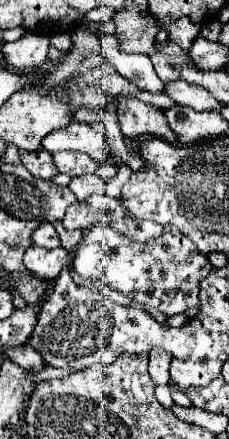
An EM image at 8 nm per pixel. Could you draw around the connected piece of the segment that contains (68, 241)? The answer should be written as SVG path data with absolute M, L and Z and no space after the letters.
M51 222L53 224L53 228L57 230L57 234L59 234L59 238L61 238L61 246L65 248L65 250L75 250L75 246L79 244L79 240L81 240L81 232L79 230L75 230L75 232L69 232L69 230L65 230L63 228L63 224L61 222Z

